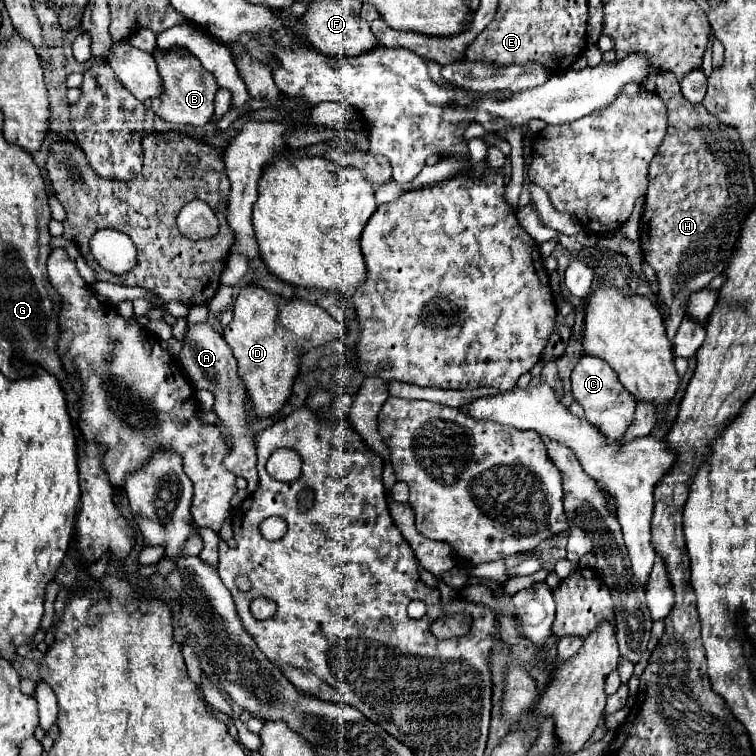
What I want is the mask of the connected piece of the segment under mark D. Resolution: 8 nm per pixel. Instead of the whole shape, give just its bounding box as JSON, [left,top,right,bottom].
[225,285,347,419]

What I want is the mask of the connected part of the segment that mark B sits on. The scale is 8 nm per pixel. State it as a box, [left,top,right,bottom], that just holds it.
[151,49,219,127]

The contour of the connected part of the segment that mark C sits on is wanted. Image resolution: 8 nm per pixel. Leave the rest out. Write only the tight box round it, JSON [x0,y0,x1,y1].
[571,355,637,441]

